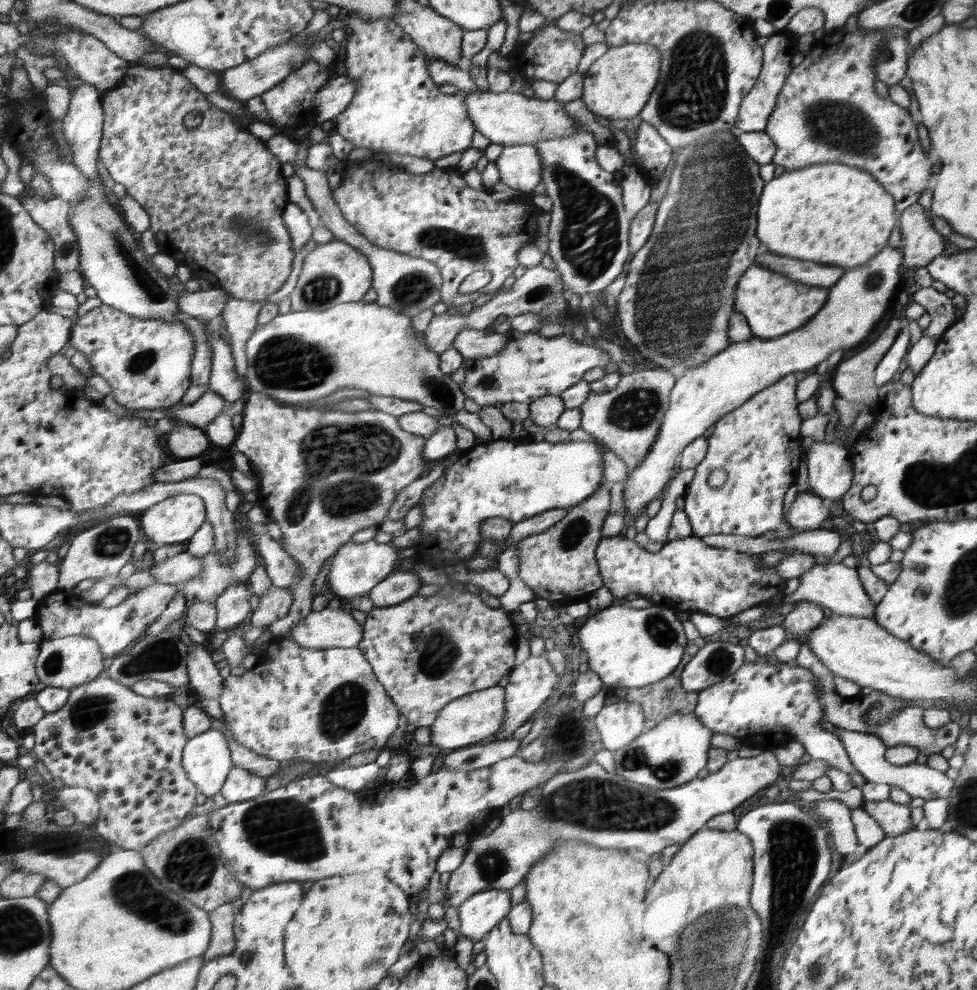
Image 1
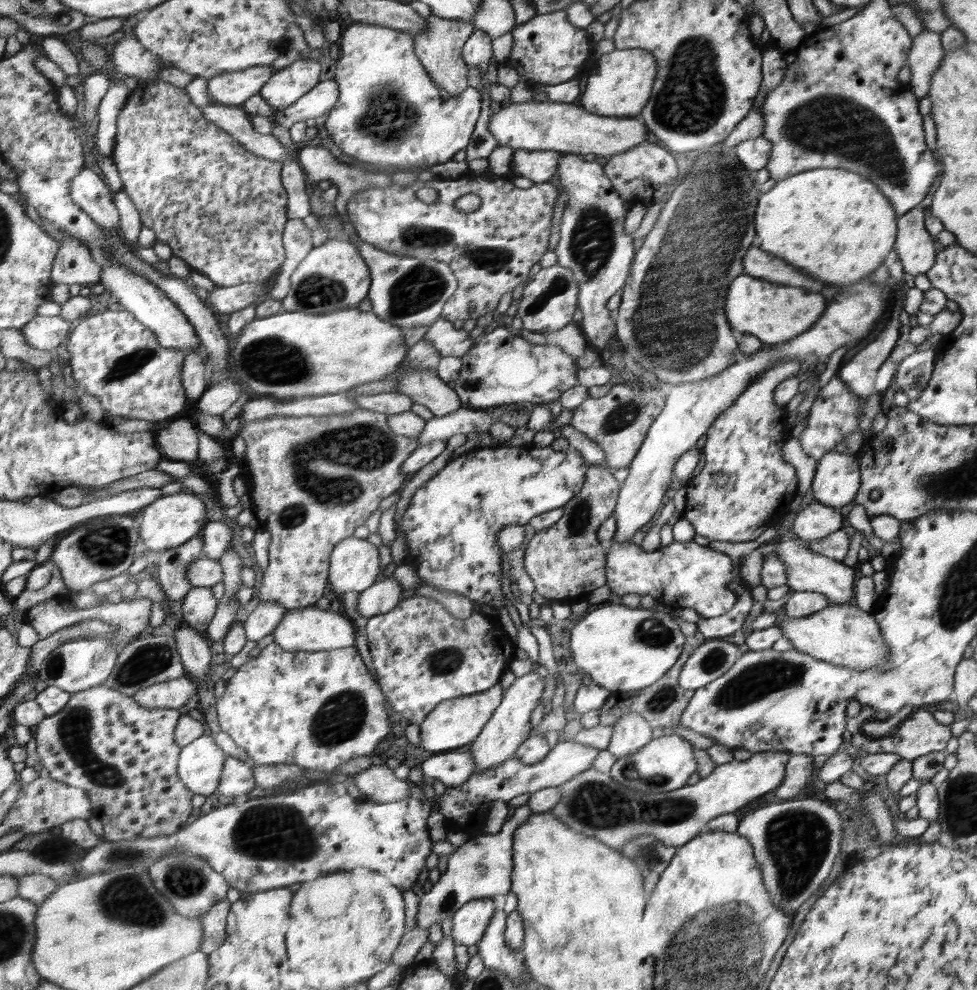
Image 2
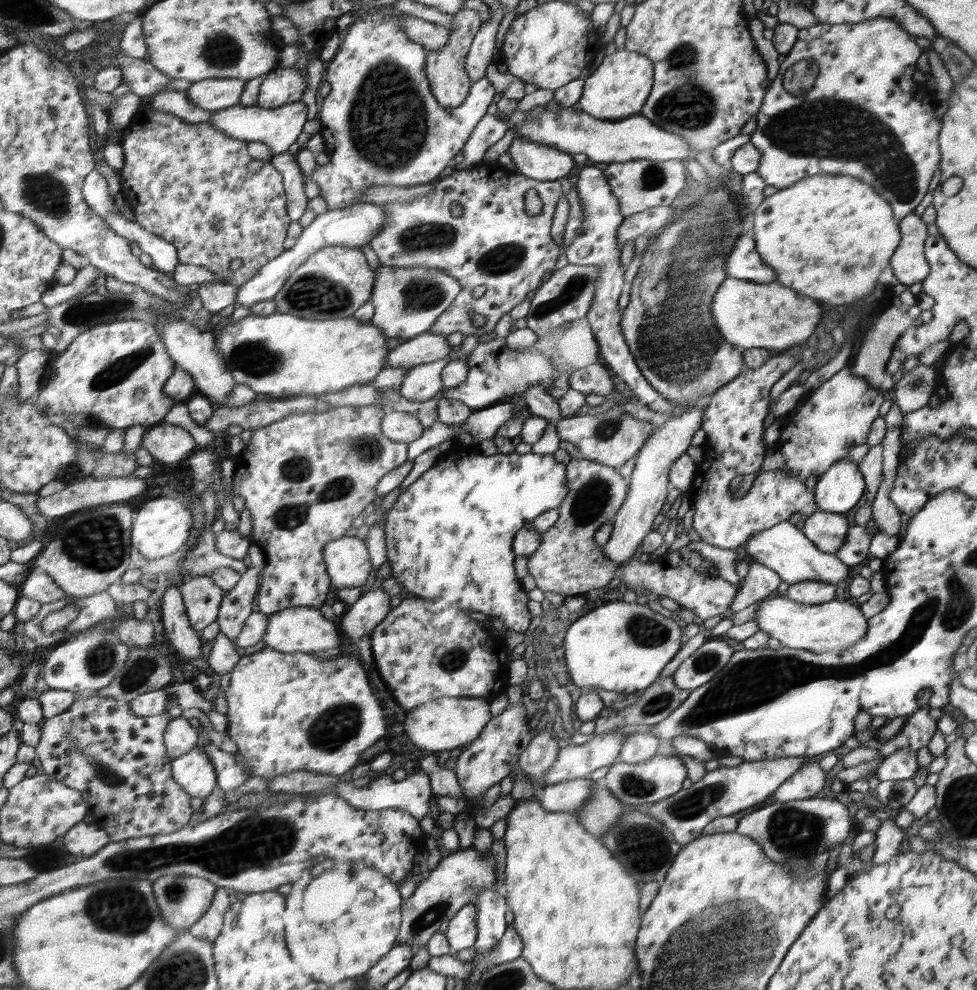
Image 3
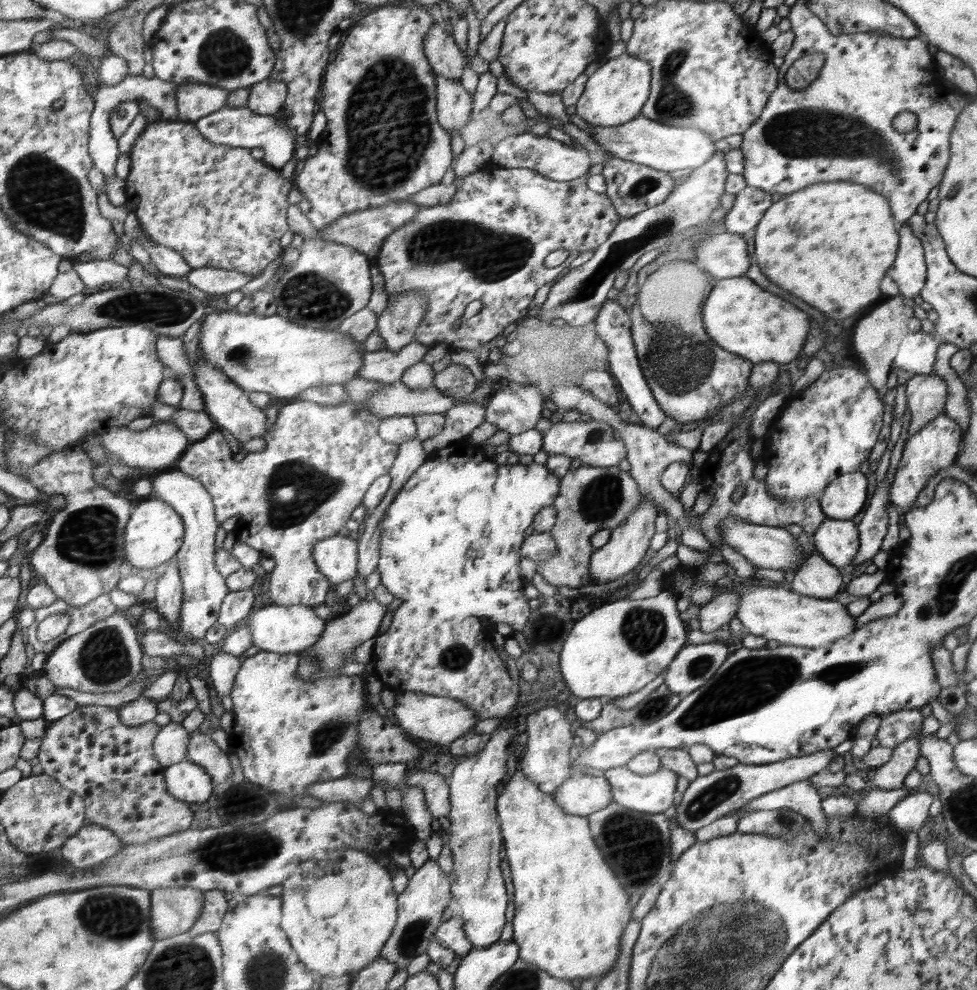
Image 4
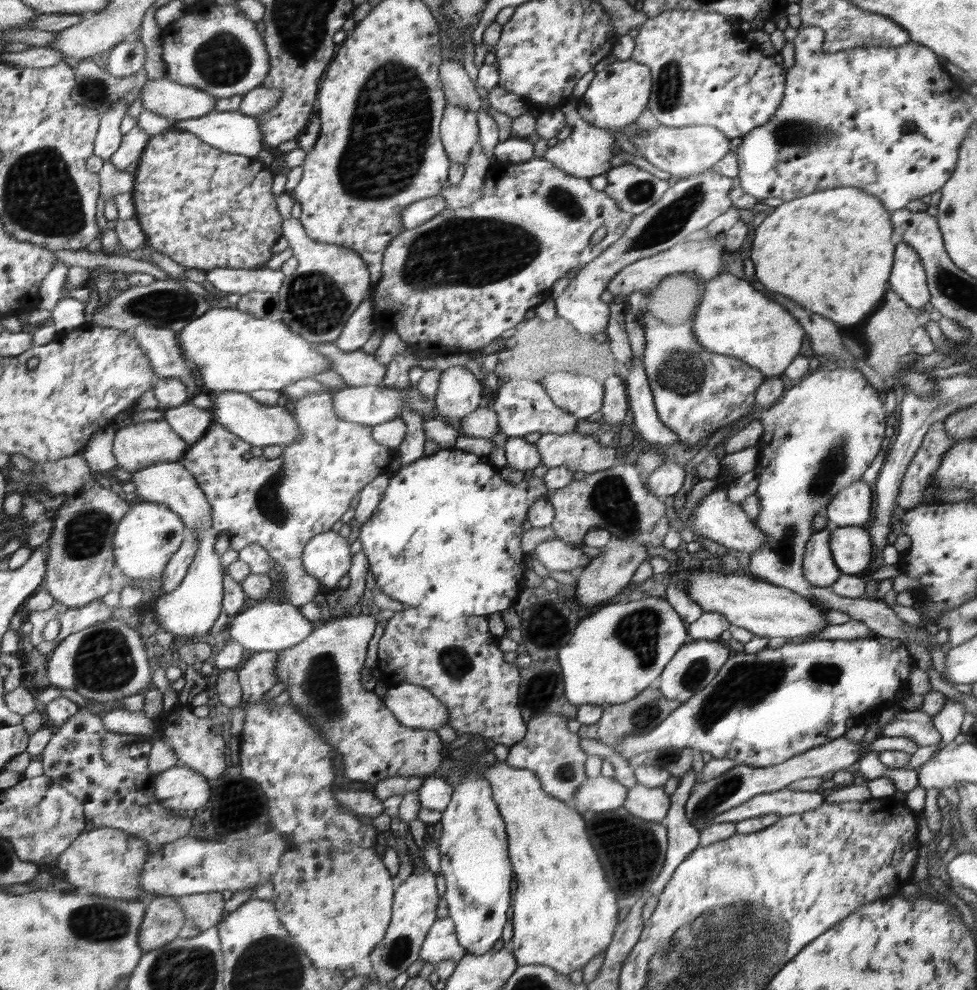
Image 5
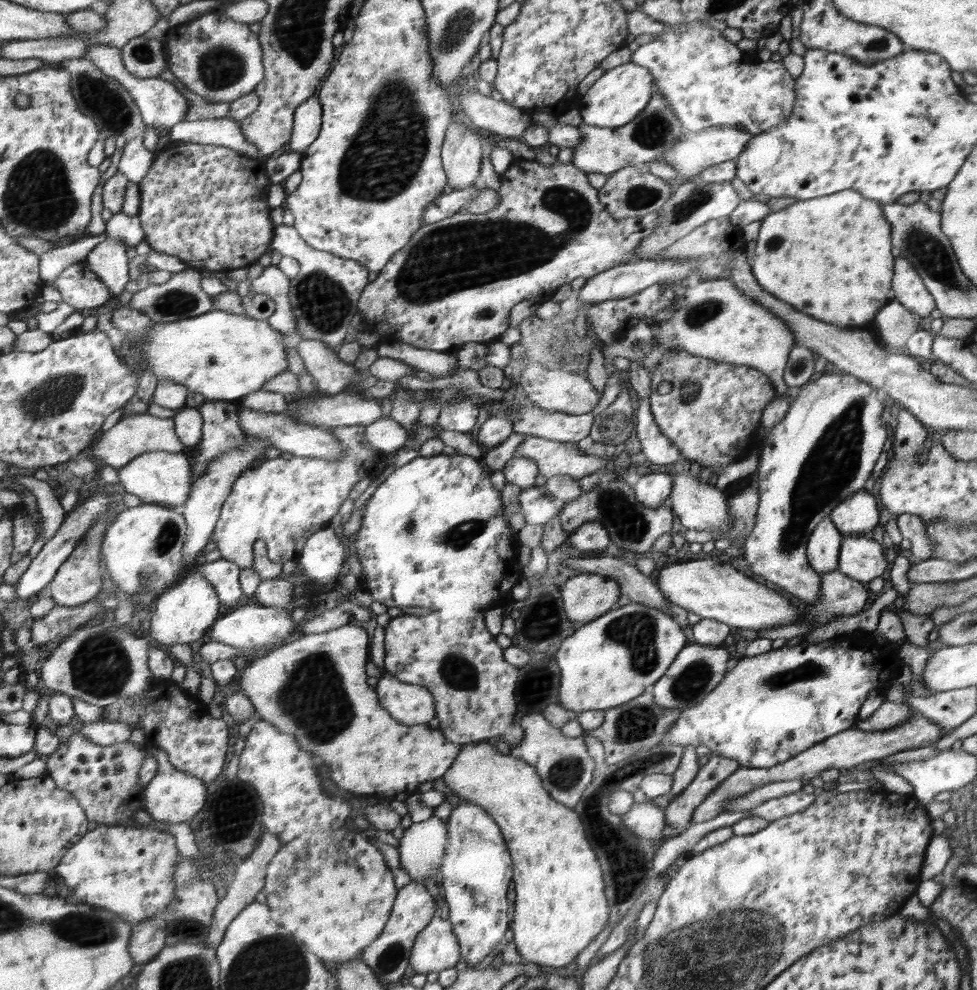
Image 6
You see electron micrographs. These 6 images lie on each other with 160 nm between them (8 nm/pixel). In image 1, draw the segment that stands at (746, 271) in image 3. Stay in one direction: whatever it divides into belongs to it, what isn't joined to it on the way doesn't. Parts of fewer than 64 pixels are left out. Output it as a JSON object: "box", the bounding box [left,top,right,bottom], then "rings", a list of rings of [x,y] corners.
{"box":[756,254,846,286],"rings":[[[762,254],[760,258],[756,258],[756,264],[770,268],[778,274],[784,274],[796,282],[802,284],[810,284],[810,286],[832,286],[846,270],[844,268],[836,268],[836,266],[820,266],[814,262],[806,262],[806,260],[794,260],[788,256],[778,256],[778,254]]]}

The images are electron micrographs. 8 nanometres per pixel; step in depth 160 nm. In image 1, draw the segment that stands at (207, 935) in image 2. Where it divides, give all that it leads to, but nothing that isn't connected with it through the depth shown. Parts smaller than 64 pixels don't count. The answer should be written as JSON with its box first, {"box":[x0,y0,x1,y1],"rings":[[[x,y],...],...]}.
{"box":[202,903,236,964],"rings":[[[232,903],[221,904],[218,908],[211,910],[209,913],[211,919],[211,945],[205,954],[202,954],[203,964],[207,962],[214,962],[220,956],[232,954],[236,948],[235,934],[233,931],[233,920],[235,919],[234,906]]]}

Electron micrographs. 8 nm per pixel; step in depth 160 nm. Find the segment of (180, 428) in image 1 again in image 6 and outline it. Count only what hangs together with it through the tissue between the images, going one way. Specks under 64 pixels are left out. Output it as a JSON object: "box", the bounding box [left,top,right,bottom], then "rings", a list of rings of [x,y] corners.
{"box":[87,413,186,470],"rings":[[[149,413],[131,414],[124,416],[118,424],[114,425],[106,434],[100,435],[98,440],[87,452],[94,460],[104,460],[106,465],[120,470],[131,465],[135,458],[152,451],[166,451],[177,453],[186,451],[183,442],[180,442],[175,433],[175,420],[160,418]]]}

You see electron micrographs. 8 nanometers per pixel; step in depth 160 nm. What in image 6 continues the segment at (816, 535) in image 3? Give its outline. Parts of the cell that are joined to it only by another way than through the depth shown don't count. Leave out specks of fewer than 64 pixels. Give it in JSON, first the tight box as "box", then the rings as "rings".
{"box":[838,535,889,584],"rings":[[[843,535],[839,550],[838,569],[840,572],[868,584],[874,578],[882,576],[889,567],[882,545],[870,535]]]}

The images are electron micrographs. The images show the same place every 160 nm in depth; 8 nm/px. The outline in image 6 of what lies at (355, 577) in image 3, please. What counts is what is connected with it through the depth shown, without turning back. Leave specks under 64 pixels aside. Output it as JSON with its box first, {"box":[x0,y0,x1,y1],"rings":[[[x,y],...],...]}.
{"box":[297,527,347,584],"rings":[[[332,527],[319,530],[316,538],[304,545],[304,554],[297,558],[297,566],[320,584],[339,582],[340,569],[346,561],[347,549]]]}

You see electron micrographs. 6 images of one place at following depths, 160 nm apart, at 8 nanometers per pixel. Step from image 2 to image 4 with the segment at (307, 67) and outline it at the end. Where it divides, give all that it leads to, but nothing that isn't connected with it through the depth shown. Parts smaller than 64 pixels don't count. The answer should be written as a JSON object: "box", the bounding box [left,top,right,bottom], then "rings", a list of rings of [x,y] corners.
{"box":[245,80,287,115],"rings":[[[264,80],[251,86],[245,106],[256,114],[275,115],[282,108],[286,95],[287,86],[285,82]]]}

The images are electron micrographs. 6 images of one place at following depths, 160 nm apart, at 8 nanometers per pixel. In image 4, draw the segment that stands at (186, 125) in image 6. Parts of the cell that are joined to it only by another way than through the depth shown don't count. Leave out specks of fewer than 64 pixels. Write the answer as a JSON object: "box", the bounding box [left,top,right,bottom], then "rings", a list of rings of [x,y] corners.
{"box":[194,106,296,169],"rings":[[[247,106],[225,107],[210,113],[207,117],[200,118],[194,123],[194,127],[206,140],[214,144],[224,146],[239,146],[240,148],[262,149],[264,151],[263,162],[273,168],[281,169],[294,154],[294,139],[296,133],[290,124],[284,122],[281,116],[262,115],[252,112]]]}

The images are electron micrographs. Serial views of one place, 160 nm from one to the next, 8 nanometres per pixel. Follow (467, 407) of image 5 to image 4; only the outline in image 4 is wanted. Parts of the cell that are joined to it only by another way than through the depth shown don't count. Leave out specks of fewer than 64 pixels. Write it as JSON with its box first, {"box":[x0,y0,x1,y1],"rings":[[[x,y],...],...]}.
{"box":[434,363,477,399],"rings":[[[451,363],[436,373],[434,387],[442,393],[456,399],[468,399],[476,390],[477,381],[472,372],[462,364]]]}

